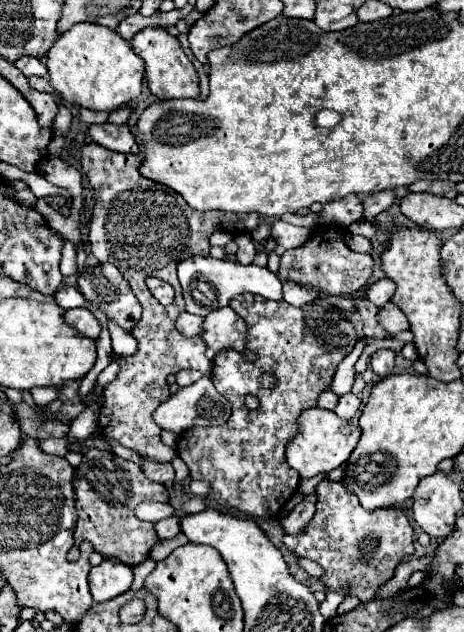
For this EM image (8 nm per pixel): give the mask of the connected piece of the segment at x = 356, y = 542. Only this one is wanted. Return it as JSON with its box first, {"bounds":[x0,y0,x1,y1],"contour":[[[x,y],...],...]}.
{"bounds":[284,481,414,601],"contour":[[[322,481],[316,487],[318,493],[318,503],[316,503],[316,513],[312,523],[304,533],[298,535],[284,535],[284,545],[298,557],[306,557],[318,565],[324,567],[322,583],[328,589],[346,589],[348,593],[354,593],[360,597],[360,601],[372,601],[374,593],[378,587],[382,587],[386,581],[394,577],[396,565],[414,551],[414,529],[408,523],[408,517],[404,511],[388,507],[388,509],[376,509],[376,511],[366,511],[360,507],[356,495],[344,487],[342,481]]]}

